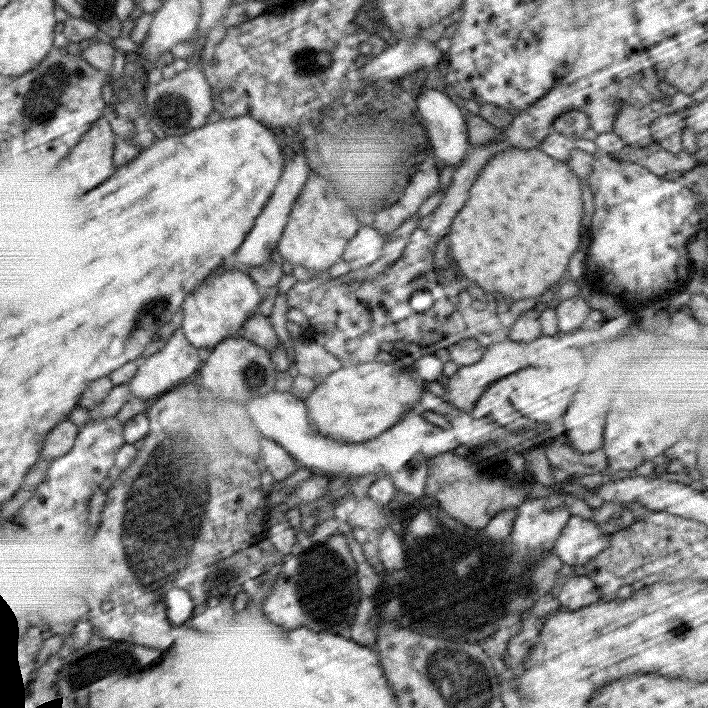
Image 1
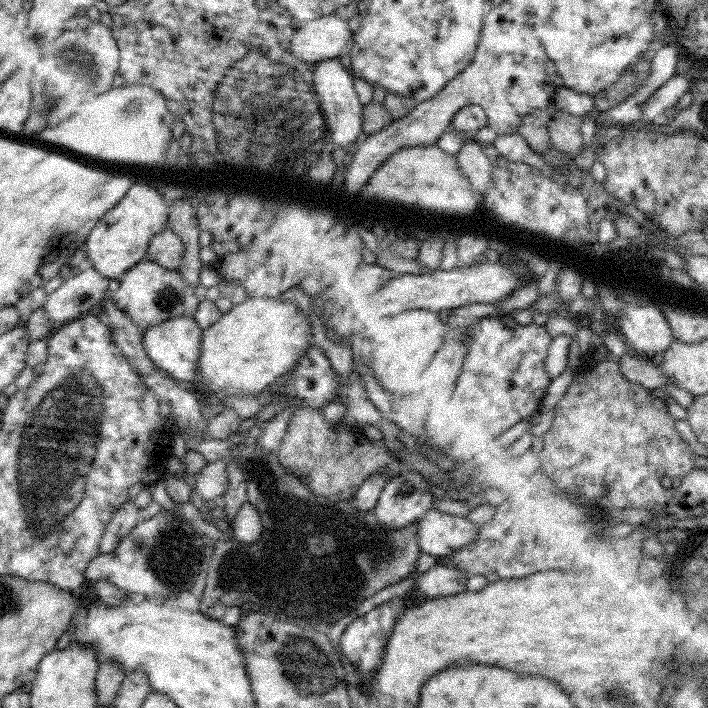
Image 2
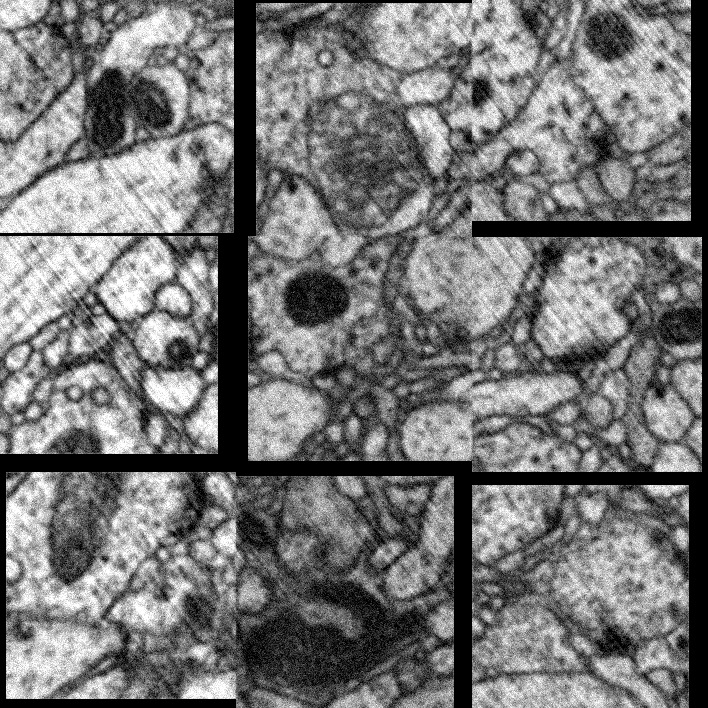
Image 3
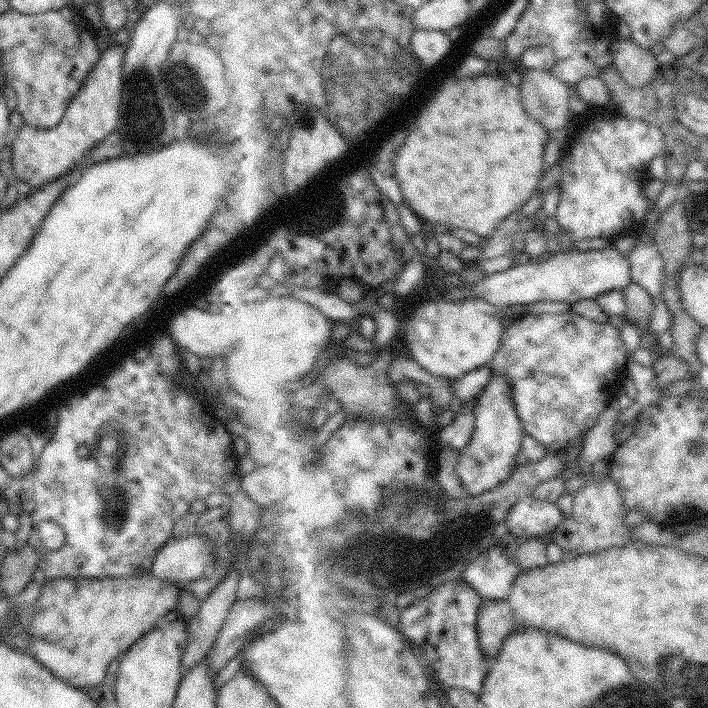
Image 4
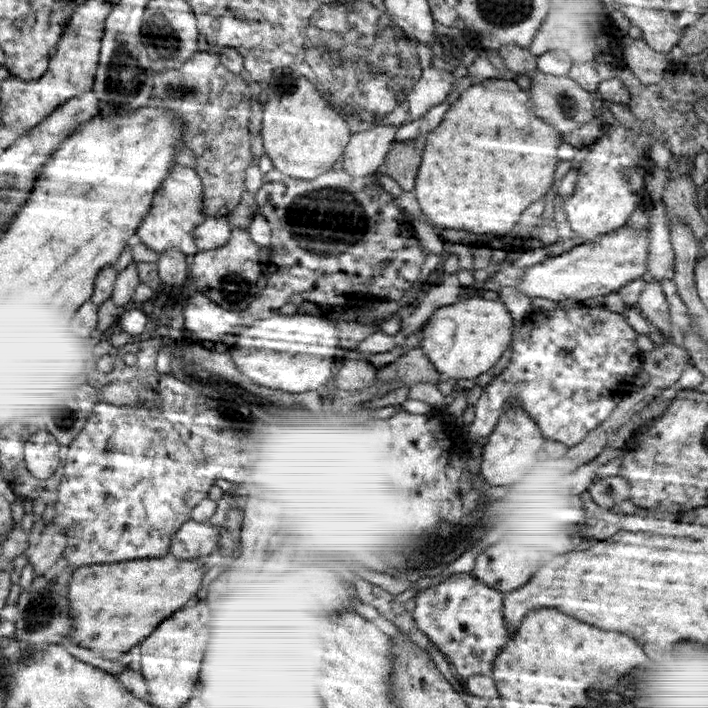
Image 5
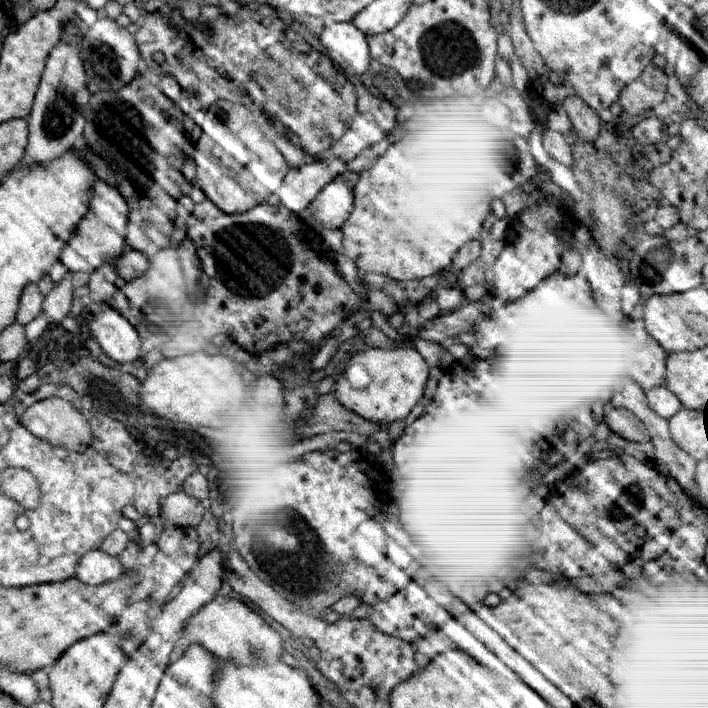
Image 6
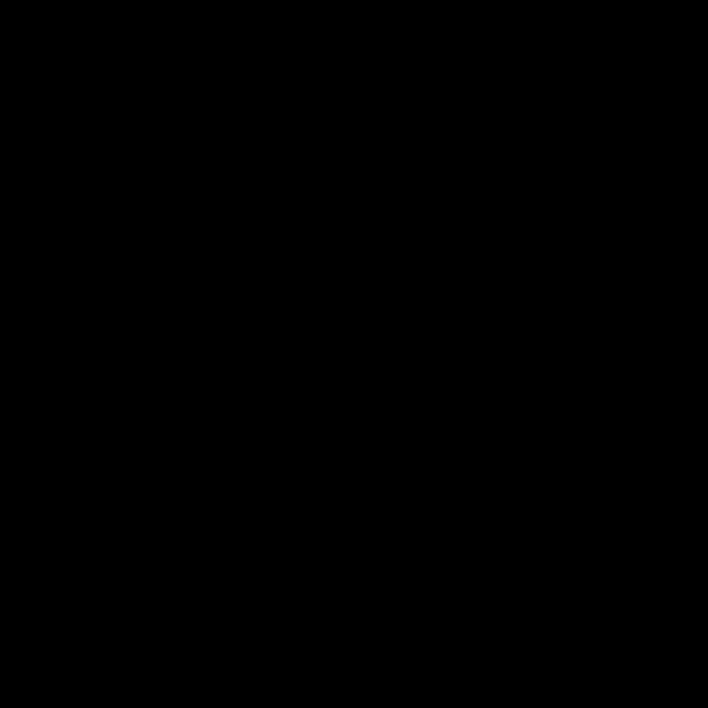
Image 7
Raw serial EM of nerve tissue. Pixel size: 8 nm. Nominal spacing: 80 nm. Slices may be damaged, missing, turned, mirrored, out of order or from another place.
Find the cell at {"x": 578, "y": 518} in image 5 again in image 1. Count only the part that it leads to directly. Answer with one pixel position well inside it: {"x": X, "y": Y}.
{"x": 583, "y": 540}

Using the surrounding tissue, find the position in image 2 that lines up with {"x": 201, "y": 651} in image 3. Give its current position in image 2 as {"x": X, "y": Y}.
{"x": 184, "y": 603}

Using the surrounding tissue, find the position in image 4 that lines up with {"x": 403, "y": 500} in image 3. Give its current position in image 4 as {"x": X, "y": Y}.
{"x": 455, "y": 392}

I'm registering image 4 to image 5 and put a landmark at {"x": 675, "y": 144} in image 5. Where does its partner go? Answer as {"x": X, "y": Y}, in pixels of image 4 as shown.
{"x": 665, "y": 150}

